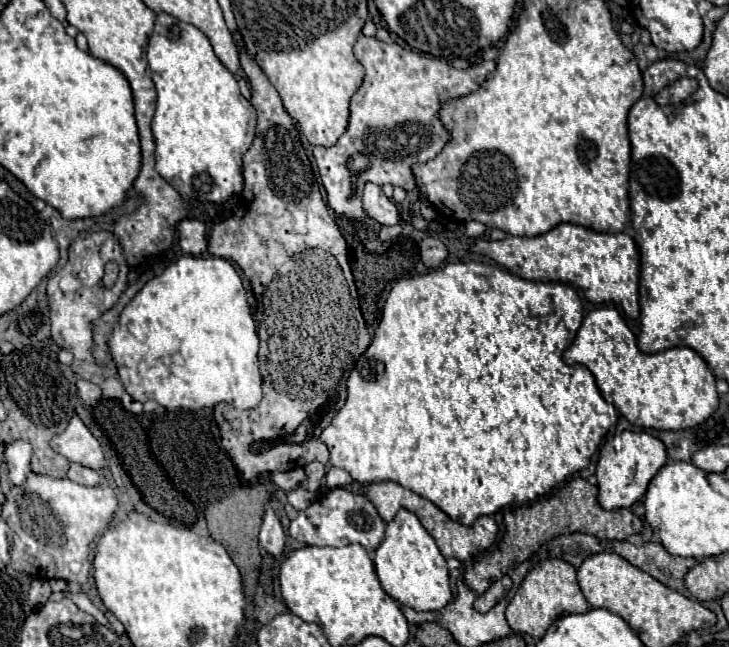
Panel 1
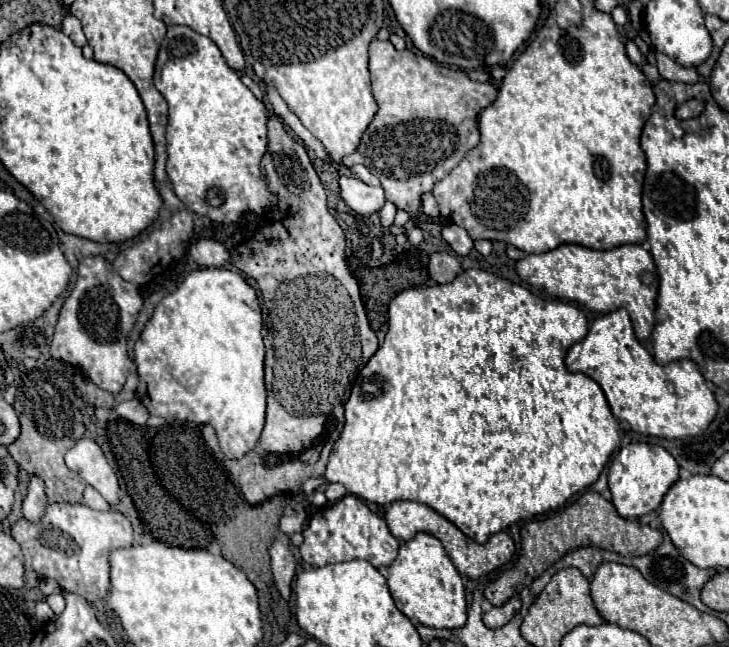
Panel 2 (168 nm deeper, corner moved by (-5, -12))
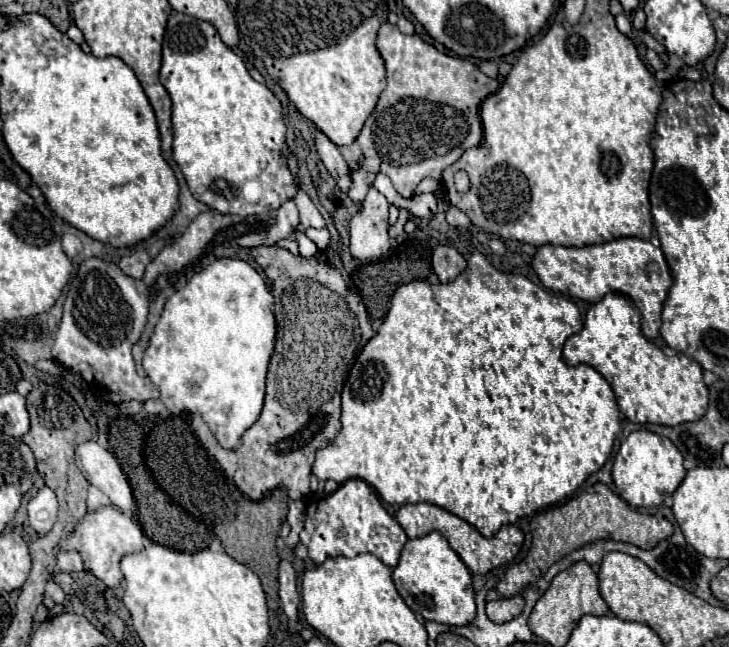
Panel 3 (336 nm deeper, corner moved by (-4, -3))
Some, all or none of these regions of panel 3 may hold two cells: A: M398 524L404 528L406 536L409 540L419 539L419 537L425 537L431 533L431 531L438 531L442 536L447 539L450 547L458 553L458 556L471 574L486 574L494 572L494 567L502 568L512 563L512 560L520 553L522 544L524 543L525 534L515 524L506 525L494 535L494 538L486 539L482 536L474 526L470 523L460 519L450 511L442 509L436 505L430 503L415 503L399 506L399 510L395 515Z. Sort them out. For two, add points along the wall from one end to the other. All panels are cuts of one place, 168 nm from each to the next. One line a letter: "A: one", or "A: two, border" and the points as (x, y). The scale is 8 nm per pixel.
A: one

